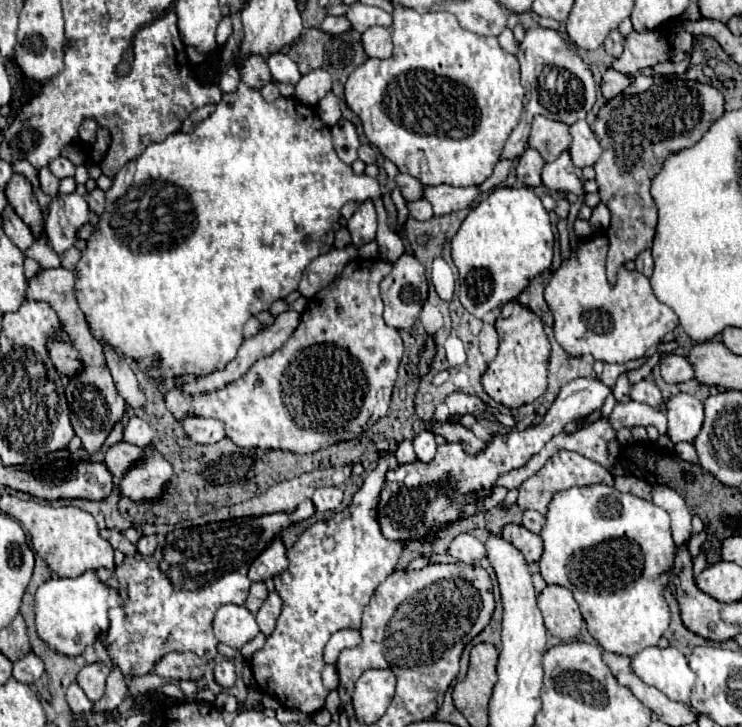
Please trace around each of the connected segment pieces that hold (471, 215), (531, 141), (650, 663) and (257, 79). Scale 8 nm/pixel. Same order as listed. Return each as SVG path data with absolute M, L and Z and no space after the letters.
M526 186L496 188L472 208L452 238L452 260L460 272L460 302L482 322L494 324L500 308L518 298L528 282L552 264L554 234L546 208Z
M544 116L534 118L532 130L528 136L528 146L538 150L544 156L544 162L556 160L564 150L568 150L570 142L572 138L566 124L548 120Z
M650 646L632 656L632 672L648 686L656 686L670 700L690 702L690 692L696 674L688 668L684 654L678 648Z
M250 56L244 62L240 74L242 74L242 82L248 84L250 88L256 88L256 90L260 90L268 82L272 82L272 74L270 74L268 64L264 62L262 56Z

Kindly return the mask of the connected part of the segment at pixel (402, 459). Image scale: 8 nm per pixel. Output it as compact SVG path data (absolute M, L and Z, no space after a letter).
M404 440L398 444L398 450L396 450L396 458L400 464L410 464L412 460L416 460L416 454L414 454L414 446L410 440Z

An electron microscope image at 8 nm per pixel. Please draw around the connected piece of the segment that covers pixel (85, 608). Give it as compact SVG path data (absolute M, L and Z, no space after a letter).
M86 572L78 578L50 578L34 594L38 636L54 652L78 656L88 644L96 642L108 630L108 608L122 602L124 600L116 592L108 590L106 584L96 582L94 572Z

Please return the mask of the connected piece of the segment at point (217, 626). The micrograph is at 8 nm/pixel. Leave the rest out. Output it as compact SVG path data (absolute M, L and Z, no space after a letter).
M224 604L214 616L214 634L218 642L230 648L242 648L258 634L256 618L246 610L246 606Z

